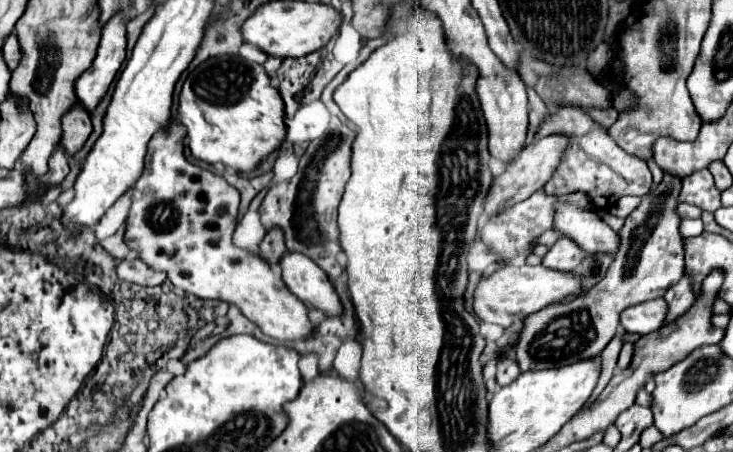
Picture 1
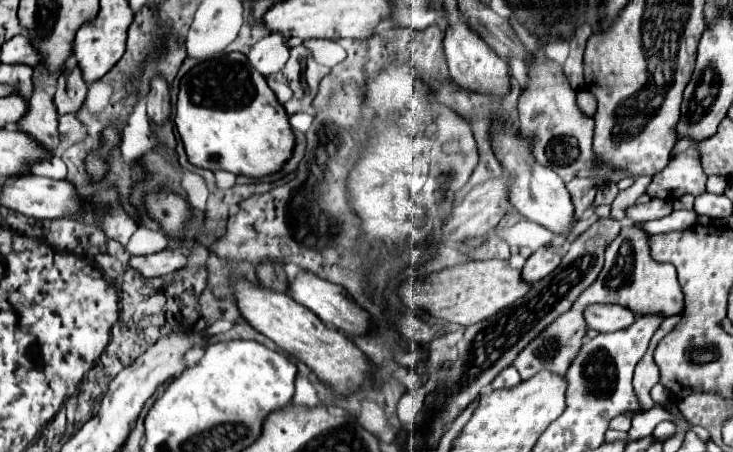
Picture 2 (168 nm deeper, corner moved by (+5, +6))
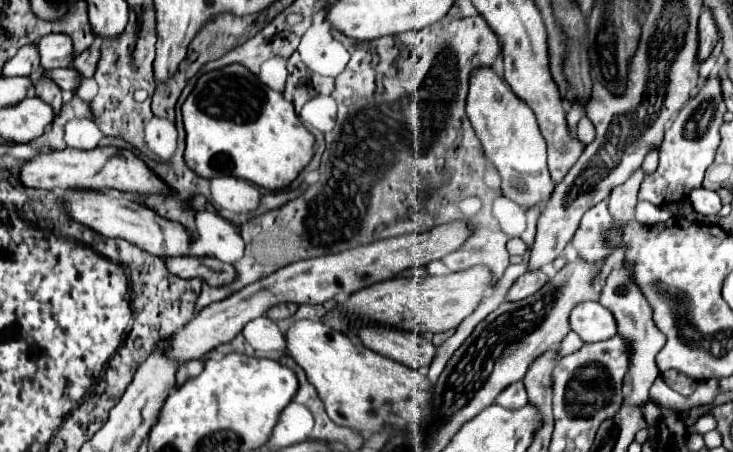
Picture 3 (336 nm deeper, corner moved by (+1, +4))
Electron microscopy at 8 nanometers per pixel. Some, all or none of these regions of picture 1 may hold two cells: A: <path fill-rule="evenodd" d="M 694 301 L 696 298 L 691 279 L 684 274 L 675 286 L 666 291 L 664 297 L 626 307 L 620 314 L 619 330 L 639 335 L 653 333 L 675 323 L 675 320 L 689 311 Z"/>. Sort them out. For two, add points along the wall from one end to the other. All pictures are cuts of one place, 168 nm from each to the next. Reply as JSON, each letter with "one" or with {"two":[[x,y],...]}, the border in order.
{"A":{"two":[[662,297],[666,303],[666,313],[661,323],[662,327]]}}

